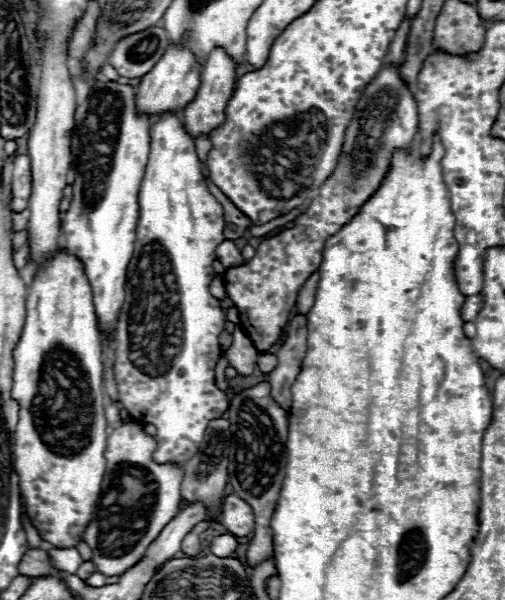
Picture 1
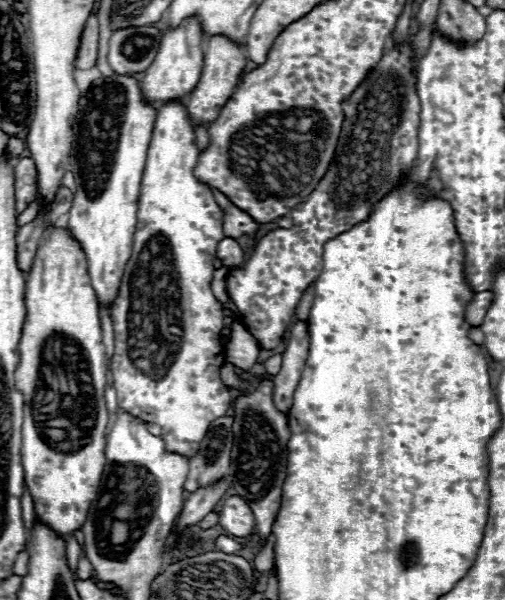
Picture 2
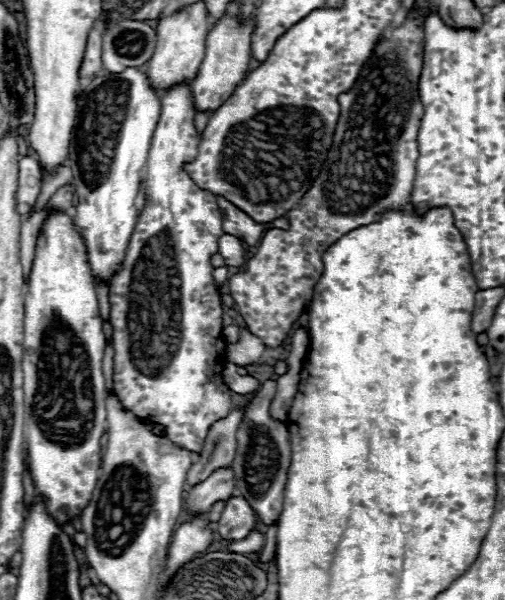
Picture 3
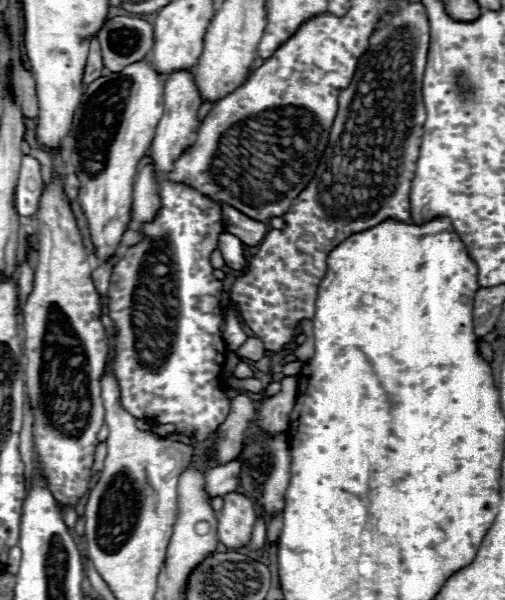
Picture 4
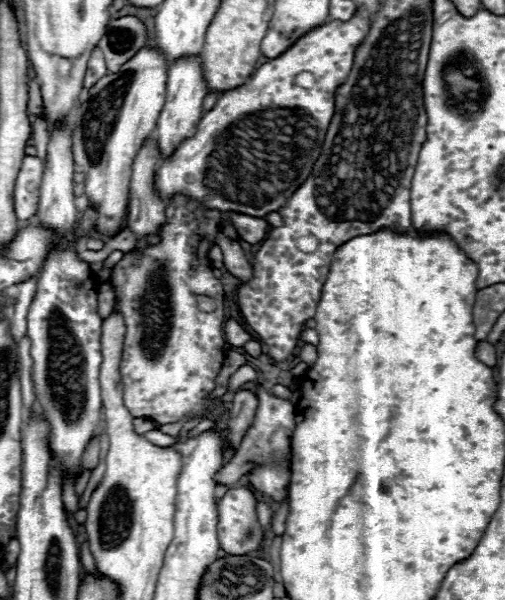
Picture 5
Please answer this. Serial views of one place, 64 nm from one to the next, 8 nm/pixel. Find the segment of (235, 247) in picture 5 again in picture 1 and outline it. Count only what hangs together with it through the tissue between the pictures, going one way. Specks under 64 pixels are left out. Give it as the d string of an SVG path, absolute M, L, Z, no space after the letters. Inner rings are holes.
M224 240L218 248L216 248L216 258L224 264L224 268L232 268L232 266L240 266L244 264L244 258L238 250L238 246L232 240Z

